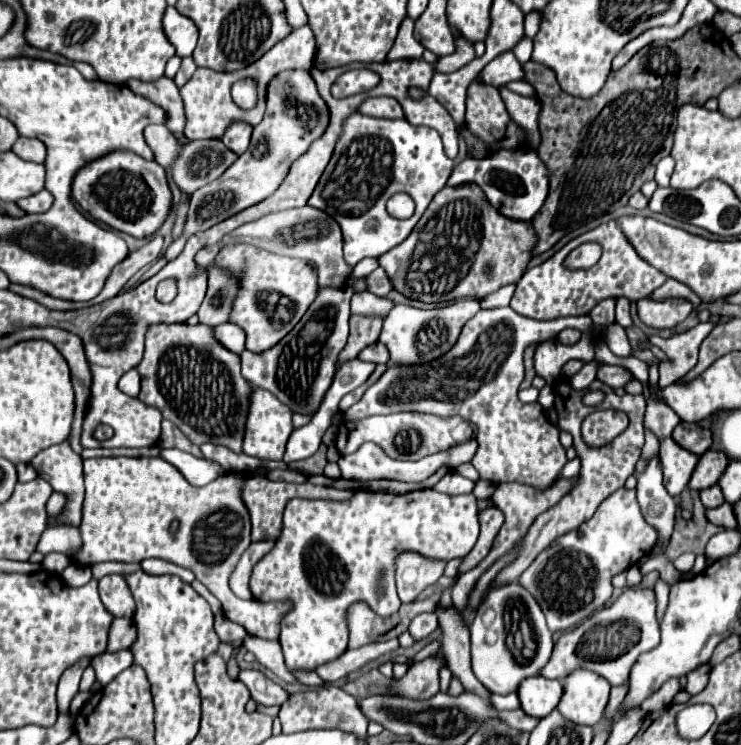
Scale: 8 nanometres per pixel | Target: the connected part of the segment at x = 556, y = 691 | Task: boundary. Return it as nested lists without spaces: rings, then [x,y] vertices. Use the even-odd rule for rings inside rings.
[[[540,675],[528,677],[518,685],[520,709],[530,717],[546,717],[562,697],[562,683],[554,679],[544,679]]]

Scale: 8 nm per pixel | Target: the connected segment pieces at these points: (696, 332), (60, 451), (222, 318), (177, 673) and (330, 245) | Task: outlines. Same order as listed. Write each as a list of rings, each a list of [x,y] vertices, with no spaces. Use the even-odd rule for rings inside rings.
[[[708,321],[708,323],[698,323],[694,329],[682,335],[674,335],[670,339],[662,339],[656,335],[648,337],[650,343],[654,343],[664,351],[664,361],[660,363],[660,387],[676,383],[696,365],[698,347],[712,329],[714,325]]]
[[[64,441],[40,451],[30,463],[38,471],[38,475],[52,485],[54,491],[66,495],[64,511],[58,517],[60,525],[78,527],[82,521],[82,501],[84,501],[80,455],[76,455]]]
[[[216,269],[214,275],[210,275],[210,279],[208,279],[206,297],[196,313],[198,321],[202,325],[210,325],[210,327],[226,323],[226,315],[230,315],[230,305],[232,305],[236,291],[238,291],[238,287],[234,285],[234,281],[224,277],[224,273],[220,269]]]
[[[142,569],[134,571],[124,577],[128,583],[132,597],[136,601],[136,615],[134,623],[138,627],[138,639],[132,645],[134,661],[146,671],[150,685],[154,687],[154,695],[166,695],[166,693],[198,693],[198,687],[194,685],[194,663],[202,657],[208,657],[210,653],[216,653],[220,639],[214,633],[214,617],[210,611],[210,605],[186,583],[182,583],[178,577],[170,575],[148,575]]]
[[[310,205],[300,207],[300,209],[288,209],[288,211],[270,213],[270,215],[264,215],[260,219],[252,221],[252,223],[246,223],[246,225],[234,229],[232,233],[228,233],[220,243],[200,249],[196,253],[196,257],[194,257],[194,261],[198,265],[208,267],[214,261],[216,253],[220,251],[220,247],[224,247],[226,243],[252,243],[252,245],[258,245],[258,247],[264,243],[266,247],[262,247],[262,249],[268,249],[268,251],[278,253],[278,255],[290,255],[290,257],[304,259],[304,261],[308,261],[318,271],[318,283],[322,287],[342,287],[342,285],[346,285],[348,273],[352,269],[342,259],[342,233],[340,233],[340,225],[334,219],[328,221],[328,215],[324,211],[318,211],[318,209],[310,207]]]

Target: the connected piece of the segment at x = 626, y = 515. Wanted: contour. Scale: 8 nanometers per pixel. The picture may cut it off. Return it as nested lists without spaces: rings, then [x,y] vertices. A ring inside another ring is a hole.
[[[622,487],[600,503],[592,519],[550,543],[518,581],[522,581],[522,587],[530,589],[542,605],[548,629],[562,633],[582,623],[594,609],[604,607],[612,597],[612,577],[650,553],[656,539],[658,533],[652,525],[646,525],[638,509],[636,491]]]

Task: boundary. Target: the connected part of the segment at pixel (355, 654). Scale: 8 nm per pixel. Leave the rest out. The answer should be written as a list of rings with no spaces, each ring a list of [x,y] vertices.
[[[390,639],[384,643],[370,643],[366,647],[360,647],[356,651],[346,651],[340,659],[334,659],[334,663],[328,663],[328,683],[334,683],[342,677],[346,677],[348,673],[364,667],[368,661],[378,659],[380,655],[388,653],[388,651],[396,651],[398,649],[398,641]]]

